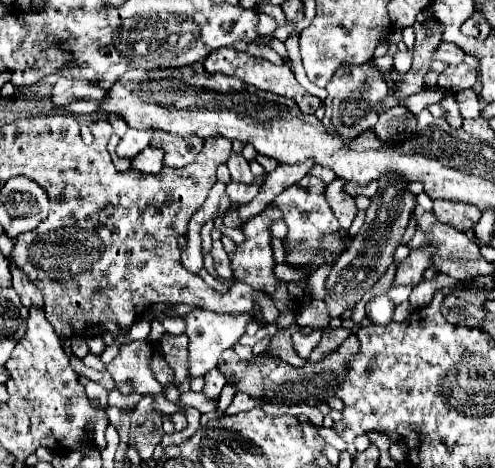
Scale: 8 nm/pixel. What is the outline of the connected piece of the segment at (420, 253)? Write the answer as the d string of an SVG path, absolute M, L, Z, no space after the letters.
M417 247L417 251L411 251L399 265L395 285L417 285L423 271L429 267L429 259L433 259L433 247Z

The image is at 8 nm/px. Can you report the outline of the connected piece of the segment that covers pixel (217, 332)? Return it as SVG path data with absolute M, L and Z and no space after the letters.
M193 309L191 313L181 315L181 319L187 325L185 335L189 337L189 377L191 379L201 377L213 367L217 367L219 355L239 341L239 337L245 333L245 325L249 323L247 315L233 317L233 315L221 315L221 313L213 313L205 309Z

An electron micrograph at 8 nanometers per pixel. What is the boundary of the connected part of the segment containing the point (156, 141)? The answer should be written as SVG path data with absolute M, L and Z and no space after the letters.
M155 131L153 139L151 139L151 145L165 149L163 165L183 167L197 157L197 153L203 147L203 139L199 135L175 137L175 135L169 135L167 131Z

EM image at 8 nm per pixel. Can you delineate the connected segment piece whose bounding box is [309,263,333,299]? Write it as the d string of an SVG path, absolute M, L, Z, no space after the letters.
M331 263L327 265L321 265L311 277L309 277L309 289L311 289L311 295L315 299L323 299L325 297L325 281L329 277L329 271L331 271Z

